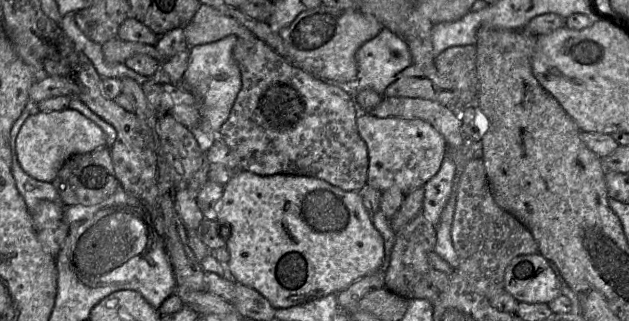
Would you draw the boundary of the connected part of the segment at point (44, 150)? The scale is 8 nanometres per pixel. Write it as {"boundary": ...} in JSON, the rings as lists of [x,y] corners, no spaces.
{"boundary":[[[77,111],[31,115],[22,125],[16,139],[16,152],[21,168],[32,178],[52,182],[68,158],[106,146],[106,134],[94,122]]]}

